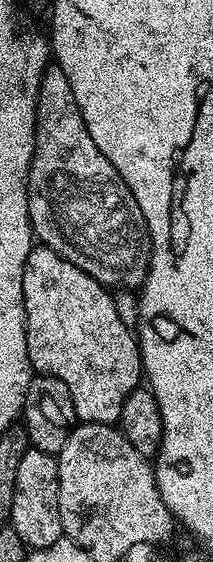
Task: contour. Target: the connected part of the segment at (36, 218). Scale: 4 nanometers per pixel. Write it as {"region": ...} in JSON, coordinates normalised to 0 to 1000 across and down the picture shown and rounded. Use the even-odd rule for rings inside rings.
{"region":[[[268,116],[221,117],[188,144],[160,278],[122,342],[141,402],[192,438],[282,450],[282,457],[394,479],[413,493],[502,514],[648,514],[685,502],[704,482],[704,416],[676,379],[657,379],[657,365],[638,365],[620,336],[601,336],[563,308],[526,301],[526,286],[507,286],[507,279],[451,265],[451,251],[413,244],[413,222],[394,222],[394,208],[376,208],[376,187],[357,187],[338,151],[319,151],[319,137],[300,137]]]}

